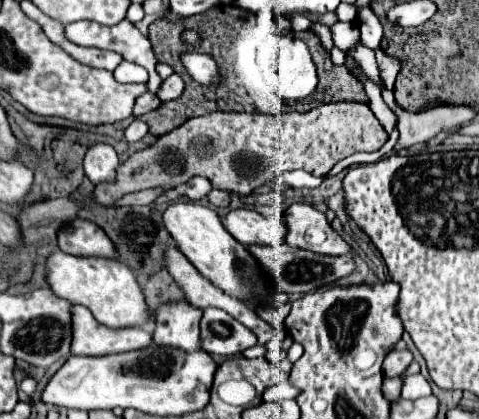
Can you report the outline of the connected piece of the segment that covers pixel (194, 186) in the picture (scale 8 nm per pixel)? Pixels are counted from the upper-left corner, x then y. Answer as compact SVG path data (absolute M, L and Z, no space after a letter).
M193 177L193 179L187 183L185 195L187 195L191 201L201 201L209 191L211 191L211 183L209 183L205 177Z

